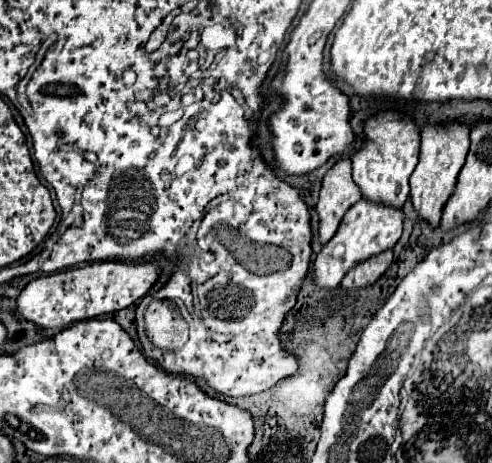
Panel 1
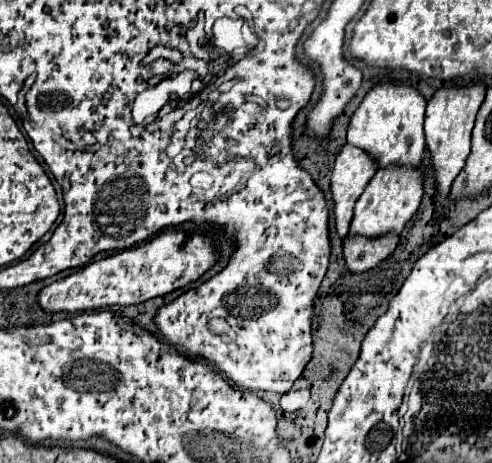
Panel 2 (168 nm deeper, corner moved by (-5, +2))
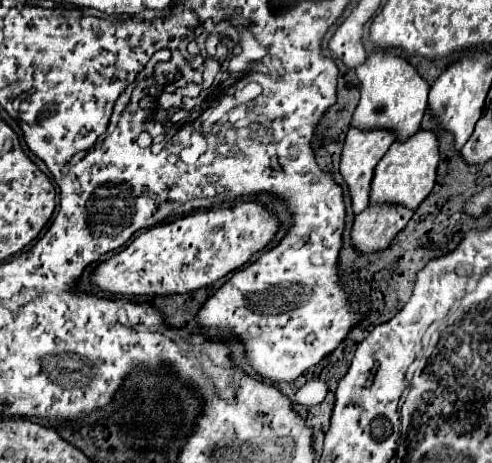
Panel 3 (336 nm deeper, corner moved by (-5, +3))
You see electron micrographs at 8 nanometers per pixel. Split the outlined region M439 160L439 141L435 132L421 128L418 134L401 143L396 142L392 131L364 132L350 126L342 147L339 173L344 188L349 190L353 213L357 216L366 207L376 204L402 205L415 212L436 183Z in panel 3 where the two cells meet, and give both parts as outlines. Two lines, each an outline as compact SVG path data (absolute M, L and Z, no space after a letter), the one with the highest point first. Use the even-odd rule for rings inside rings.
M350 126L342 147L339 173L344 188L349 190L351 207L356 216L369 206L370 186L376 166L394 142L396 139L392 131L375 129L364 132L355 126Z
M421 128L418 134L404 143L394 142L376 166L370 186L369 206L396 204L415 212L436 183L439 160L439 141L435 132Z

